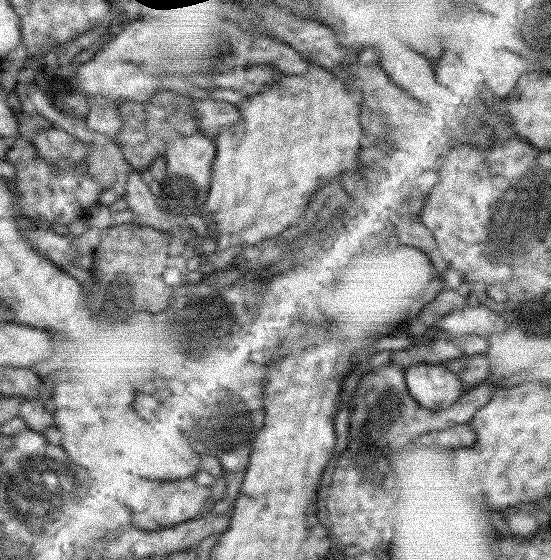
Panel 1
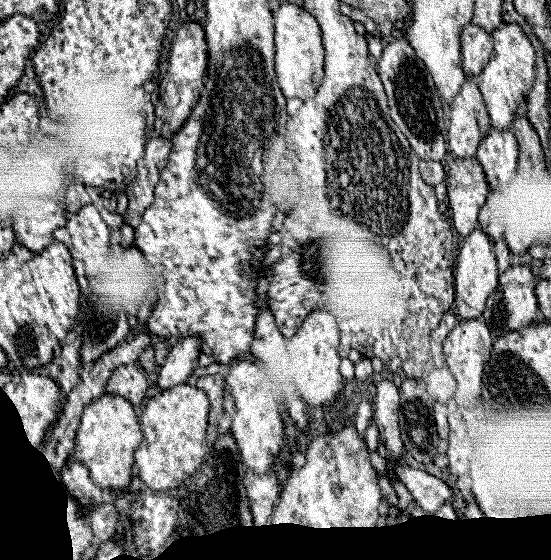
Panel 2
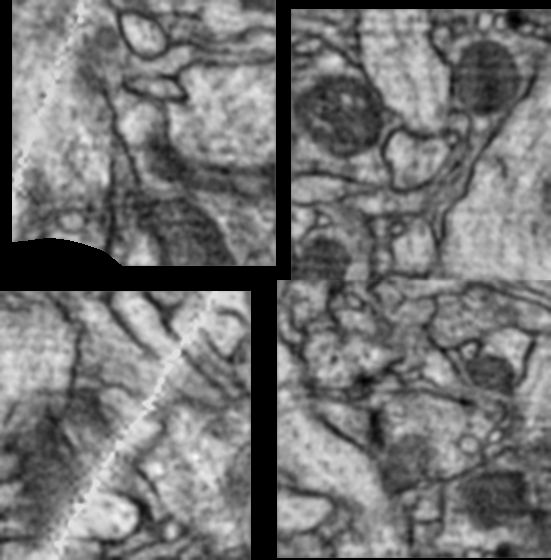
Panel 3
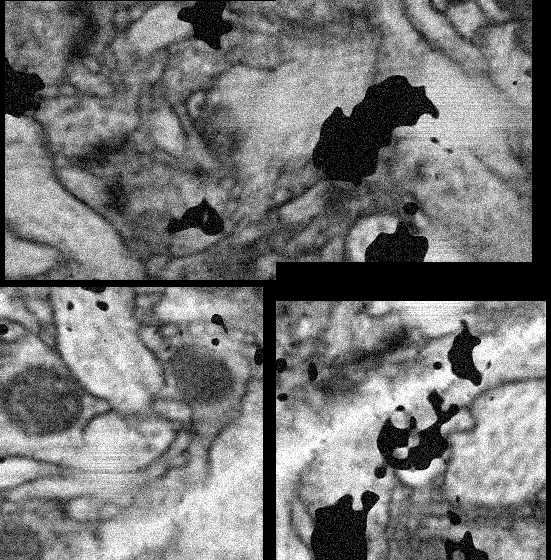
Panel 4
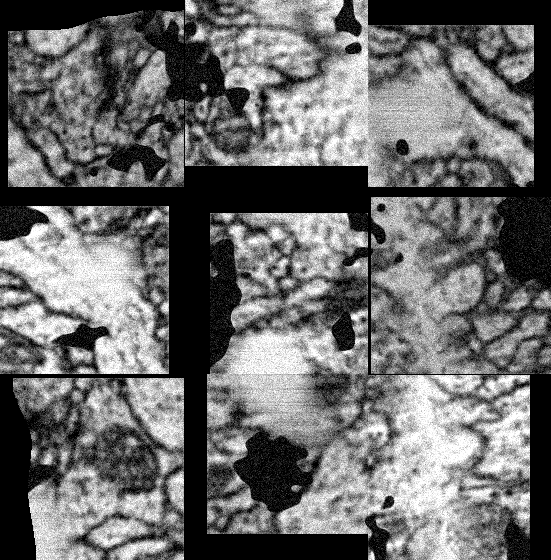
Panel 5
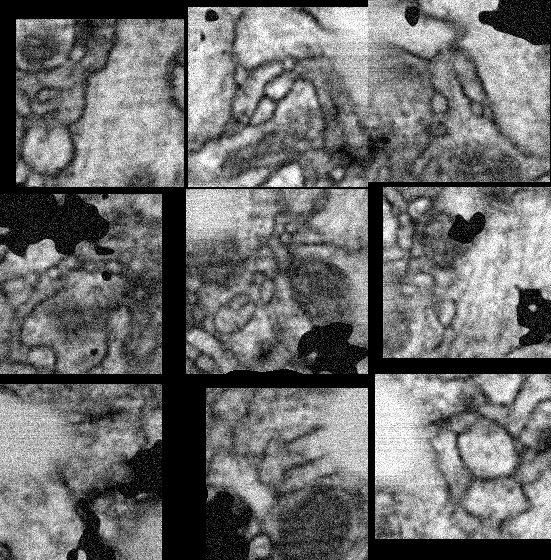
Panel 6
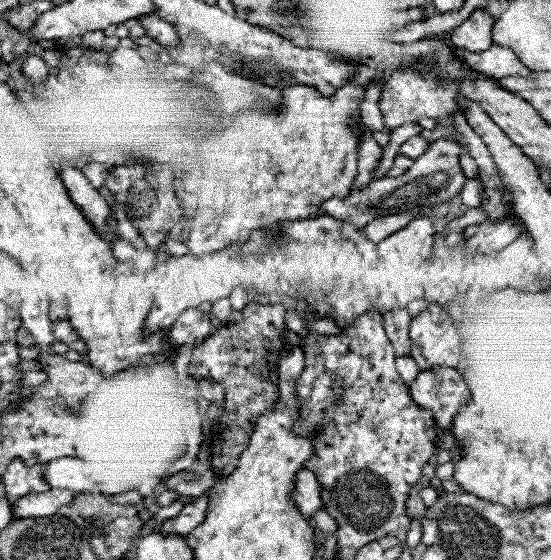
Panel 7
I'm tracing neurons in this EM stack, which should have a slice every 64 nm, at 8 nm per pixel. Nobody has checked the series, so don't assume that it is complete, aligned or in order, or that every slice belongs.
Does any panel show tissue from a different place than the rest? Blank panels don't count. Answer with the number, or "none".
2

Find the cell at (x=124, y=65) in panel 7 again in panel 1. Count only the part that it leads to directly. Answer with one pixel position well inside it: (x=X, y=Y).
(x=142, y=201)

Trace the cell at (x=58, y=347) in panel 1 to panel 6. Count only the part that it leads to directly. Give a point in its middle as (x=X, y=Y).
(x=465, y=69)

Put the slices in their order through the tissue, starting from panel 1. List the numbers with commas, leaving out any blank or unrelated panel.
1, 3, 4, 5, 6, 7

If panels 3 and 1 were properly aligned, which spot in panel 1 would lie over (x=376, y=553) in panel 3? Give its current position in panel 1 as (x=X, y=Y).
(x=95, y=392)

